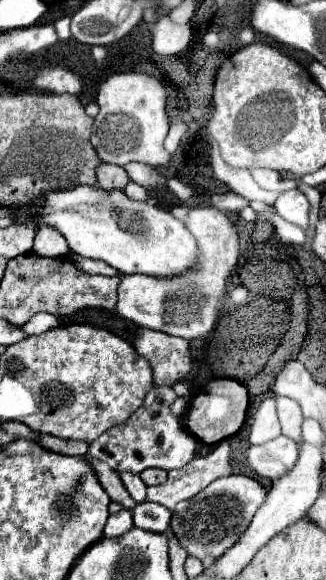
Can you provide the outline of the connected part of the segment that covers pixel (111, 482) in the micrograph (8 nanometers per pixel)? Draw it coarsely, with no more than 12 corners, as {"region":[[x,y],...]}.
{"region":[[86,460],[96,468],[98,480],[110,500],[132,510],[136,502],[124,488],[118,472],[100,460]]}

